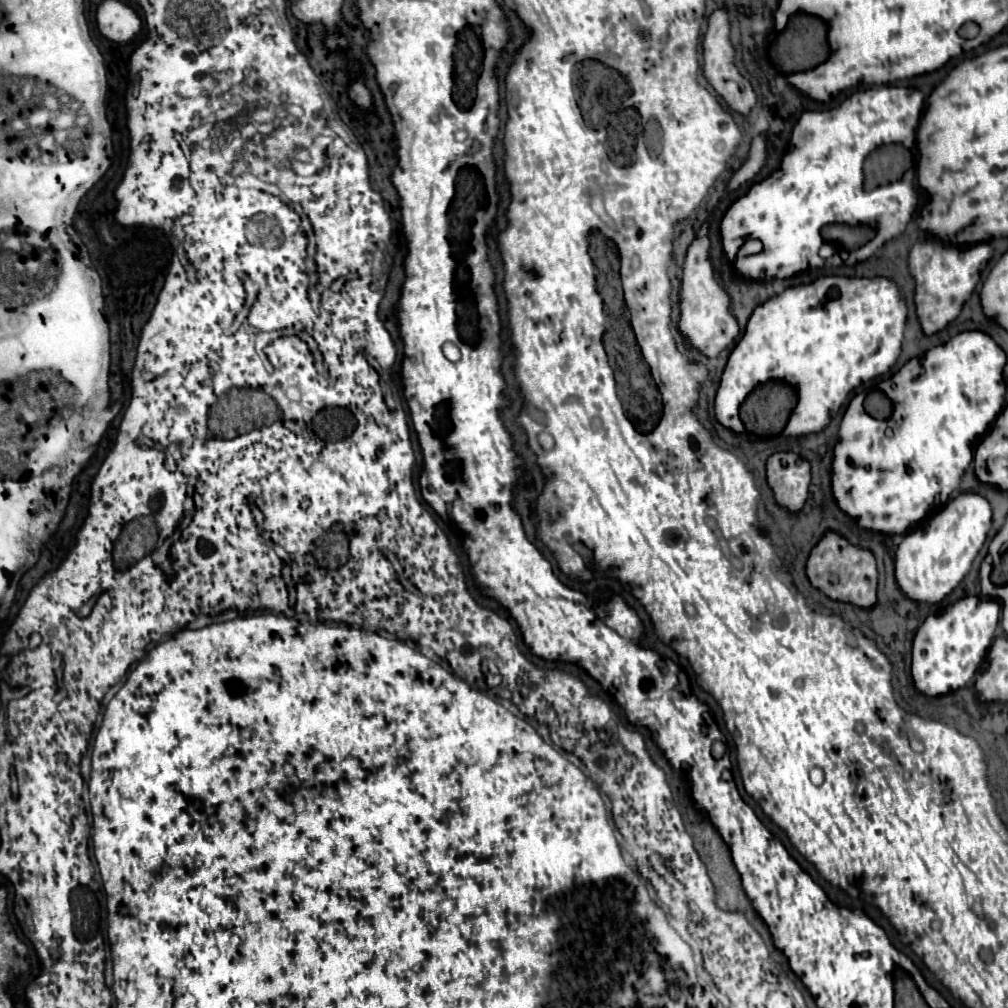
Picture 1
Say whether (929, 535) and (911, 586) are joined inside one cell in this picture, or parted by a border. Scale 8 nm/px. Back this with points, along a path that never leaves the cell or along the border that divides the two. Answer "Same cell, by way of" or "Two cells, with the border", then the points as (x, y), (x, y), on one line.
Same cell, by way of (920, 577), (922, 589)

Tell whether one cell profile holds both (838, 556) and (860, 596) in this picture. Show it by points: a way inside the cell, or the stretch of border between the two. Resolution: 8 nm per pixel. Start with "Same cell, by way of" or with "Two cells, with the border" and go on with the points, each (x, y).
Same cell, by way of (863, 592)

